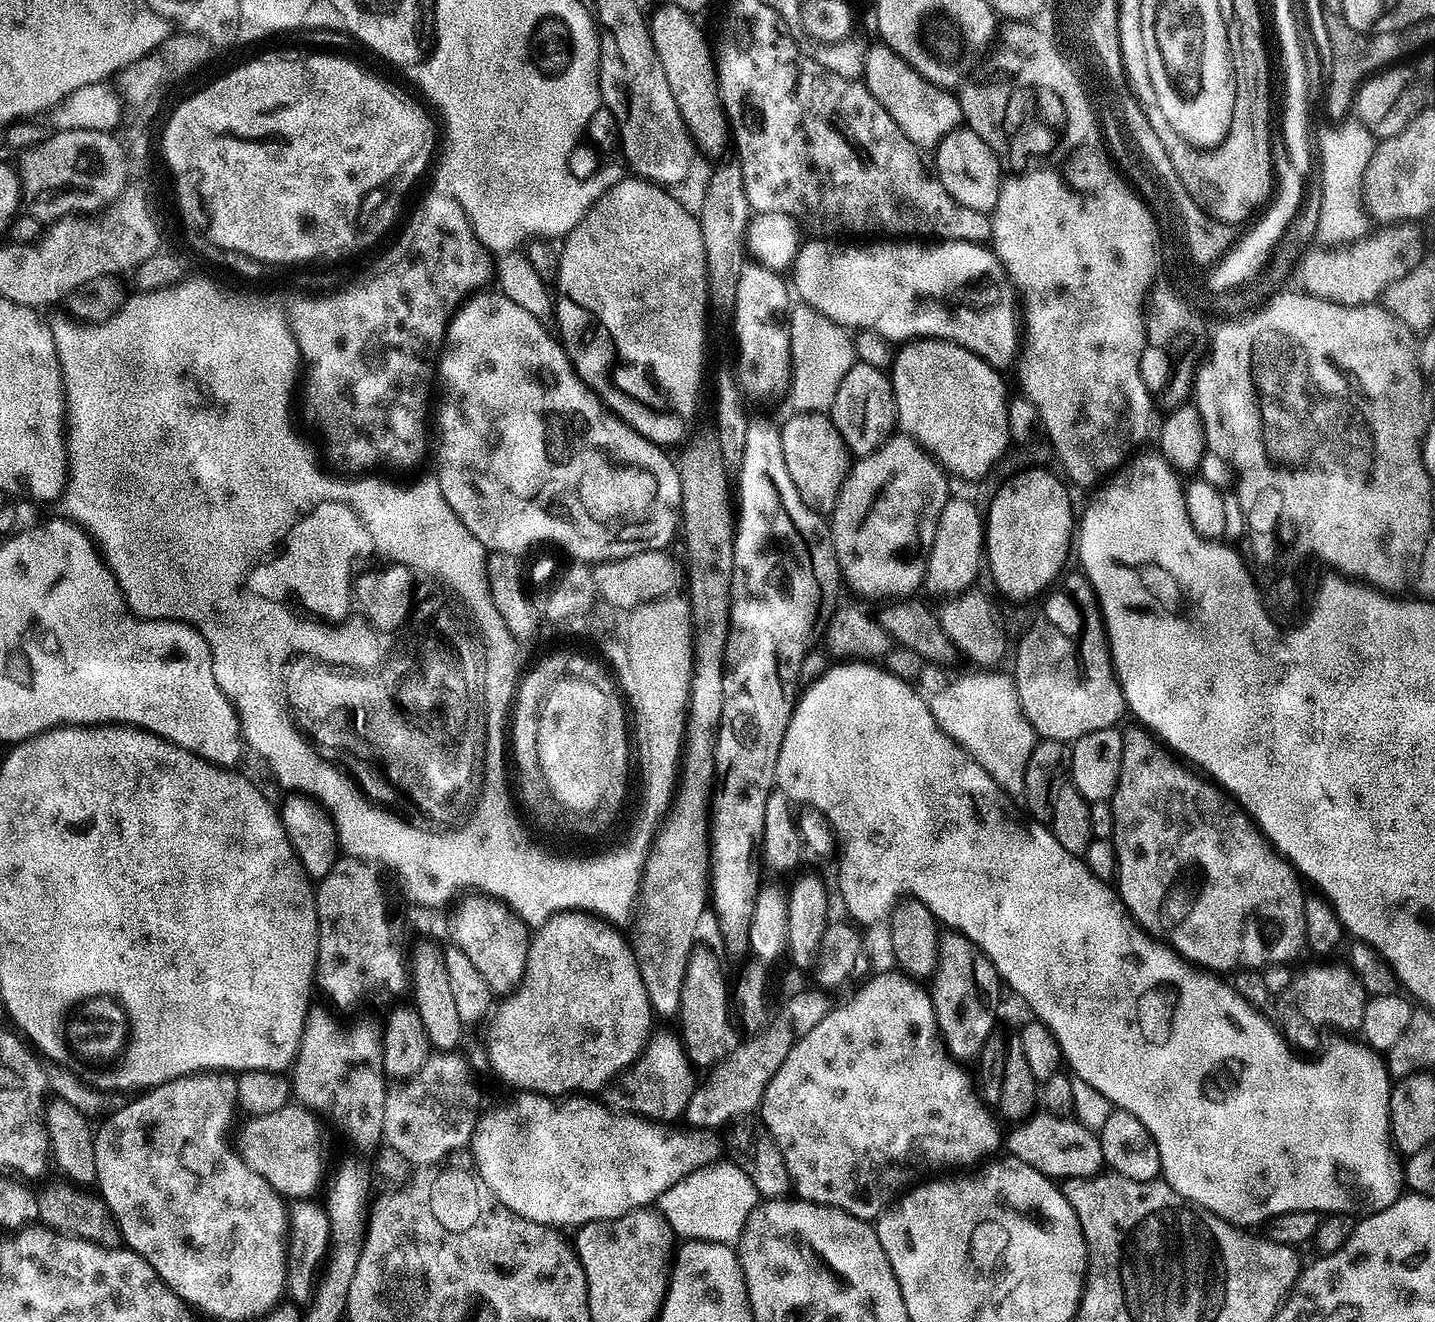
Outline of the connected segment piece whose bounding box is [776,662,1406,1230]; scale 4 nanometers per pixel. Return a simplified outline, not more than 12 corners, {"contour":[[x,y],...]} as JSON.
{"contour":[[876,662],[776,788],[1252,1230],[1406,1188],[1363,1042],[1297,1054]]}

